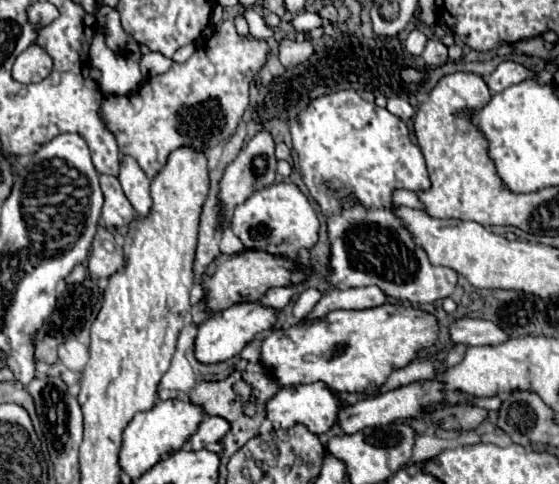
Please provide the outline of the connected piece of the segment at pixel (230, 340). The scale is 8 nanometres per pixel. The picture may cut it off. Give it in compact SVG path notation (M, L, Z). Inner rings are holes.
M238 302L222 312L216 312L212 318L202 322L198 326L196 334L196 358L206 364L224 362L232 356L236 356L252 338L254 334L268 332L278 318L276 310L270 310L270 306L262 306L260 302Z

